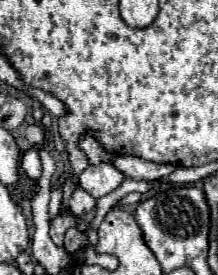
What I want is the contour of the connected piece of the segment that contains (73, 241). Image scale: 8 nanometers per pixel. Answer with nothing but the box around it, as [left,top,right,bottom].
[64,227,88,253]

